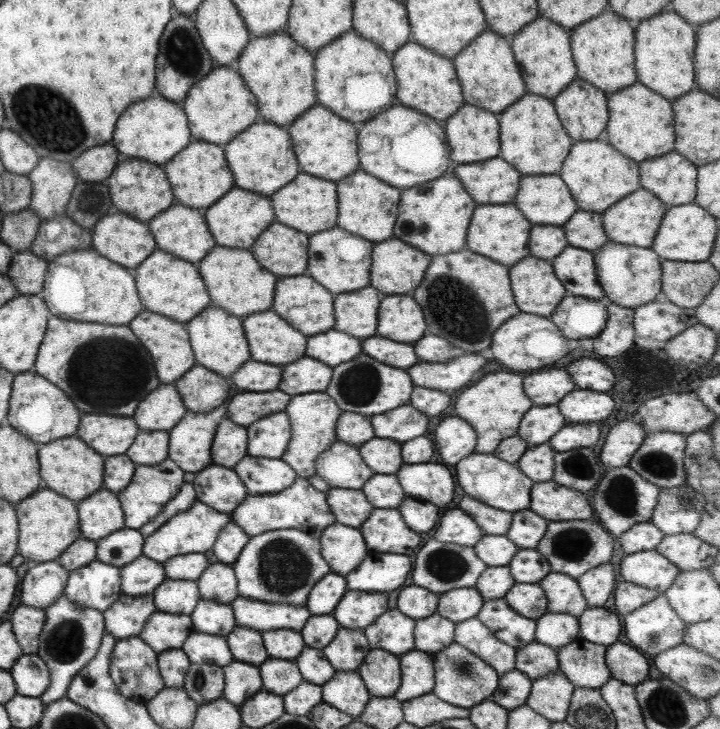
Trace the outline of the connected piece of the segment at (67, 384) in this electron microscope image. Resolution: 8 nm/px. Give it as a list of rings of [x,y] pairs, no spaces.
[[[53,315],[47,319],[33,371],[67,394],[81,415],[132,418],[138,404],[160,385],[150,354],[129,328],[63,320]]]

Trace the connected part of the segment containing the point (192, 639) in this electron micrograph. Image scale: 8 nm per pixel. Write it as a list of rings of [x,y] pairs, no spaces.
[[[193,632],[183,641],[180,649],[190,663],[209,663],[224,667],[233,661],[227,641],[222,636]]]

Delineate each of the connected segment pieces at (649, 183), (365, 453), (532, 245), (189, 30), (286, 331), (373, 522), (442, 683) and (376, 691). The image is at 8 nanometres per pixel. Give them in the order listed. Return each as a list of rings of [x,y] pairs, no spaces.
[[[677,152],[641,161],[639,186],[668,206],[691,203],[696,192],[696,166]]]
[[[373,437],[358,448],[360,457],[371,471],[380,475],[395,475],[402,465],[399,443]]]
[[[533,226],[529,232],[529,254],[541,260],[555,258],[568,244],[561,227]]]
[[[174,14],[165,25],[155,60],[155,90],[171,102],[183,102],[187,91],[213,68],[213,60],[201,44],[192,16]]]
[[[255,312],[241,319],[251,360],[279,366],[303,356],[306,337],[285,324],[275,312]]]
[[[373,509],[358,529],[366,550],[375,554],[409,556],[421,546],[419,534],[409,530],[397,509]]]
[[[455,641],[431,656],[433,658],[433,672],[435,672],[435,683],[433,683],[431,693],[447,704],[459,708],[471,708],[485,699],[489,699],[497,688],[499,680],[493,667]]]
[[[370,649],[355,671],[371,697],[393,697],[401,685],[398,657],[381,649]]]

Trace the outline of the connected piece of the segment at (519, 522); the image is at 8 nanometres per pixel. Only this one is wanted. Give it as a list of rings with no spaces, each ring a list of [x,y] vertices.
[[[528,508],[512,514],[511,524],[504,535],[519,549],[536,549],[547,529],[547,520]]]

